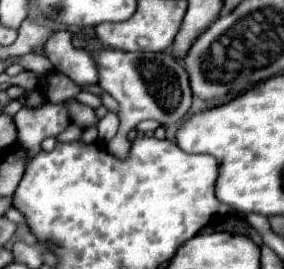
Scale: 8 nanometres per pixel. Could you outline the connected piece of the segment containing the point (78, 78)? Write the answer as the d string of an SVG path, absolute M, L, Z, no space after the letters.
M54 31L44 49L54 69L68 75L76 85L88 87L98 83L98 67L94 63L94 57L72 47L70 31Z

